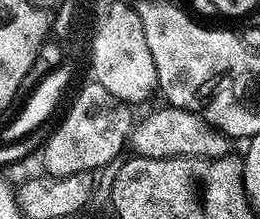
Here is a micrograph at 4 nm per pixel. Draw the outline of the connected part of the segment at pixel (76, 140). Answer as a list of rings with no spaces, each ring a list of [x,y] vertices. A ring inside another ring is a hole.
[[[90,82],[84,85],[84,88],[76,94],[67,117],[56,126],[55,132],[53,128],[41,148],[43,164],[47,167],[44,169],[48,176],[94,173],[95,168],[103,168],[111,163],[114,165],[120,159],[119,151],[123,147],[125,149],[128,147],[131,129],[137,123],[137,116],[131,113],[134,112],[132,105],[105,90],[105,86]]]

